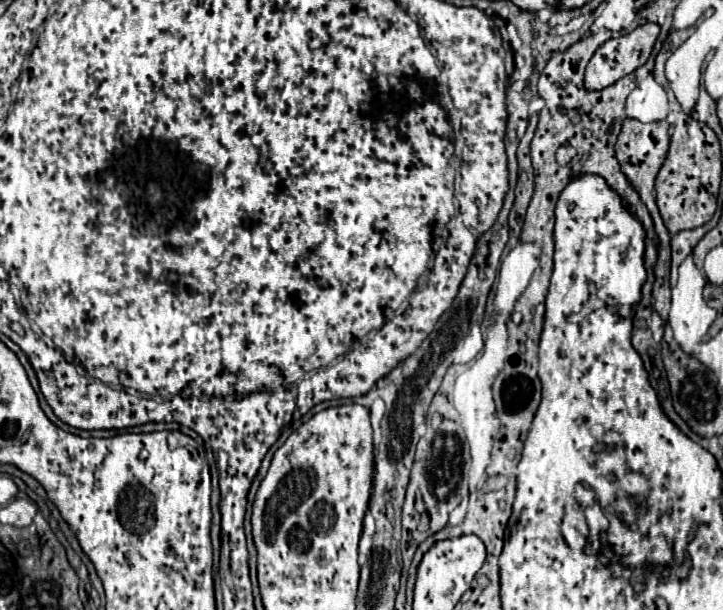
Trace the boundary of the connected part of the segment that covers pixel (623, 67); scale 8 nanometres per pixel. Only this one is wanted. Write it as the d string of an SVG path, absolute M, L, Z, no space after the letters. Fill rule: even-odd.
M645 23L645 25L639 25L637 29L633 29L627 35L621 35L621 37L605 41L595 51L595 55L591 57L591 61L589 61L587 69L585 69L585 89L589 89L589 91L601 91L601 89L613 85L615 81L619 81L621 77L633 73L637 67L645 65L645 61L651 55L651 49L655 45L657 35L659 35L659 25L657 23Z

